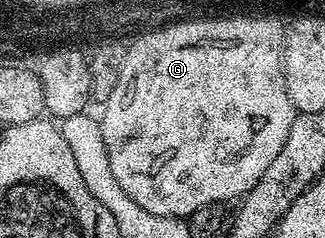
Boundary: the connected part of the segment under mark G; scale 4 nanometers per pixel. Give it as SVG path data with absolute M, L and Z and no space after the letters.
M248 17L242 21L187 24L183 27L170 24L161 28L155 35L148 36L148 39L140 41L140 44L132 49L132 55L125 64L124 75L118 77L109 87L112 89L108 92L108 101L104 104L104 116L99 117L99 122L114 178L138 206L156 215L187 218L194 210L207 204L224 204L229 202L228 200L235 201L243 197L244 193L249 192L256 185L258 178L266 174L270 162L278 158L283 144L286 143L286 137L290 134L290 126L298 115L296 109L292 107L284 85L282 49L285 31L285 25L274 17Z

